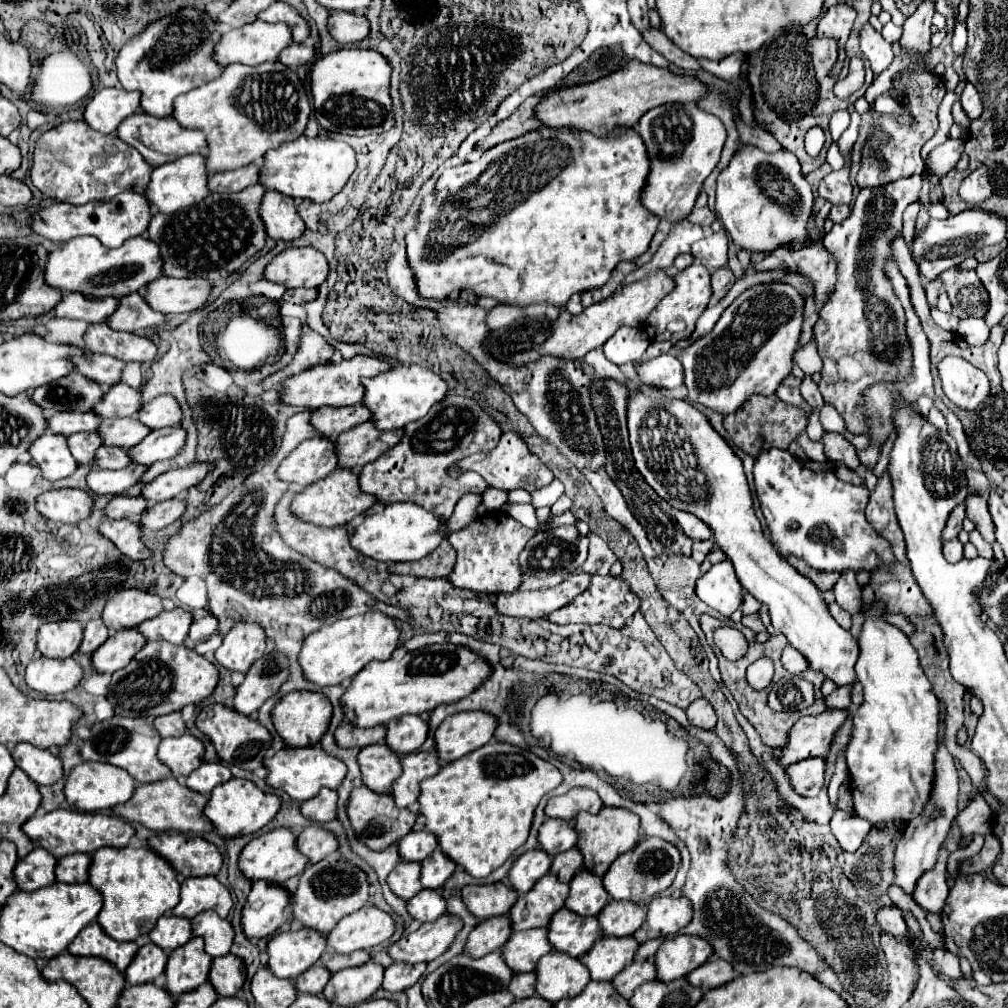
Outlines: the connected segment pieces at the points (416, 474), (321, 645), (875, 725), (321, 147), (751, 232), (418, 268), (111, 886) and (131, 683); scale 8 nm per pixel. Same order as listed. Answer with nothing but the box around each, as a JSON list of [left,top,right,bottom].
[[361,395,503,519],[299,611,401,687],[847,601,939,823],[259,135,357,203],[715,145,811,253],[405,127,659,307],[89,847,179,941],[107,641,219,719]]

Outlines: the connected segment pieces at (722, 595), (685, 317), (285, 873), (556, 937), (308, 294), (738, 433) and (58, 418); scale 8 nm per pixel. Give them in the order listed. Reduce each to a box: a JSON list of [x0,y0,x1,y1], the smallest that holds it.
[[697,559,743,617],[645,263,711,341],[239,827,309,883],[549,909,603,957],[283,289,317,303],[723,395,827,462],[49,411,101,435]]

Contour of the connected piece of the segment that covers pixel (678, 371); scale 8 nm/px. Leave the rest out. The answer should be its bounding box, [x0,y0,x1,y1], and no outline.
[637,353,687,399]

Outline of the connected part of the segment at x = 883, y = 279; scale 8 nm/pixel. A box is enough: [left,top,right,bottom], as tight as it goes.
[815,175,921,435]

